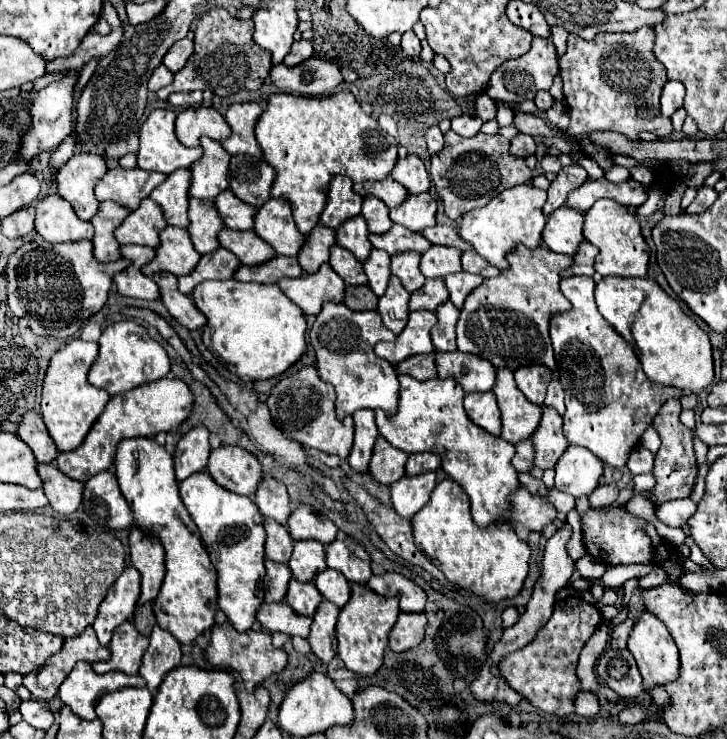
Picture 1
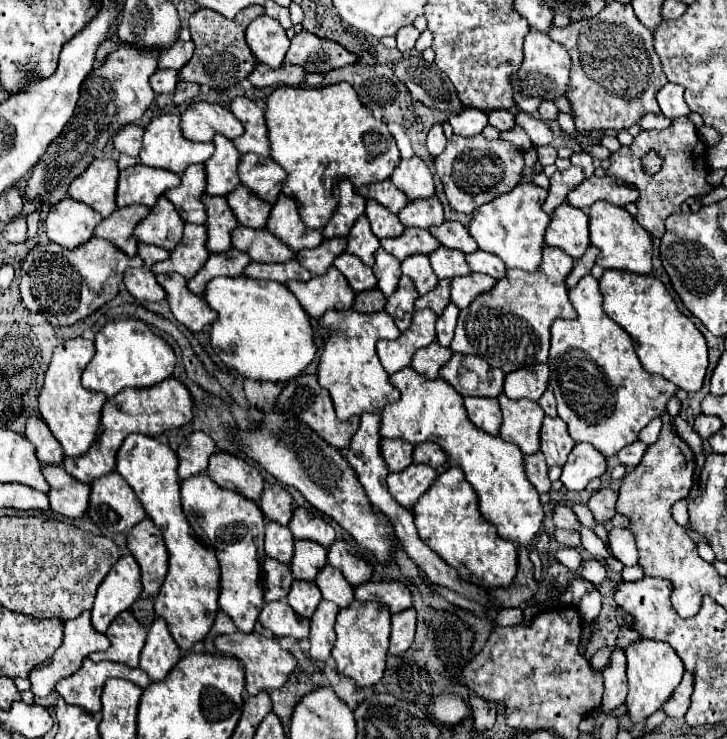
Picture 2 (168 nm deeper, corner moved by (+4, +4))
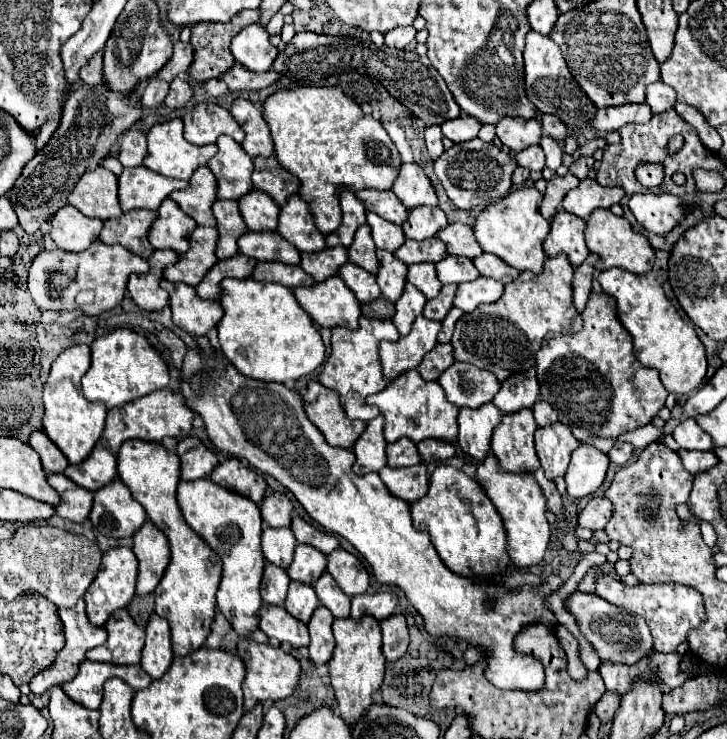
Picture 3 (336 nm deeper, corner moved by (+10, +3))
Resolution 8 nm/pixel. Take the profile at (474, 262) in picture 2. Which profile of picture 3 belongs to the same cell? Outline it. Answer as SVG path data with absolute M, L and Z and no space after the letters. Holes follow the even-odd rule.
M483 253L479 257L473 259L473 265L477 267L477 271L483 275L483 277L491 277L491 279L497 279L501 281L503 285L505 283L511 283L513 279L519 277L519 271L509 267L505 261L501 261L497 255L491 255L491 253Z

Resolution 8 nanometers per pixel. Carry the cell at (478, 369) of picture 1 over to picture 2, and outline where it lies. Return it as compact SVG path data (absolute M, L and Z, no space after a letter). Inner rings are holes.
M453 354L453 358L441 368L439 376L461 396L497 398L503 392L503 372L499 368L491 368L477 356Z

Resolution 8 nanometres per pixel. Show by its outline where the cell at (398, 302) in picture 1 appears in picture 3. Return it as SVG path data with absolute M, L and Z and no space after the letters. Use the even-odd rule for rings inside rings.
M411 283L405 285L401 299L395 303L395 315L393 315L393 325L401 335L407 335L411 331L413 319L421 315L425 301L427 301L425 295L417 287L413 287Z

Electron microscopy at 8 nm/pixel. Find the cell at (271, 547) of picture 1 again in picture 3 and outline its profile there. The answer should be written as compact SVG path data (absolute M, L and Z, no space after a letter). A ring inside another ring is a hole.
M265 527L263 535L261 535L261 547L263 547L263 555L269 563L285 569L291 565L293 551L297 547L297 539L291 529Z

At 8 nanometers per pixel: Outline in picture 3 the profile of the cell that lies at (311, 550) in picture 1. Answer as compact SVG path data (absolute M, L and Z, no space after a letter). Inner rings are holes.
M299 543L295 547L293 563L289 565L287 573L293 581L313 585L321 577L321 573L325 571L325 565L327 565L327 557L321 551L317 551L315 547Z

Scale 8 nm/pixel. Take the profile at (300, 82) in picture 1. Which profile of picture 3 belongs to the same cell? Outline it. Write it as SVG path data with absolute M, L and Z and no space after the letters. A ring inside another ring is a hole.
M235 63L225 75L221 75L221 79L229 85L231 91L259 91L265 89L269 85L273 85L281 75L277 75L277 71L267 71L267 73L253 73L253 71L245 71L245 67L241 67L239 63Z

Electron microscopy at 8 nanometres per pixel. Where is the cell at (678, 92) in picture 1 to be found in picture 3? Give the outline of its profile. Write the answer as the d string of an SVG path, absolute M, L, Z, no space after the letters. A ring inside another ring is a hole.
M657 81L647 87L647 105L651 107L653 113L663 113L671 109L677 103L673 87L665 85L663 81Z

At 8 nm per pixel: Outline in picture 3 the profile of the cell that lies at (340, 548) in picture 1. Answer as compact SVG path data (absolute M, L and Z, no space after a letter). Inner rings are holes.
M335 549L327 557L327 571L349 597L365 593L369 587L369 573L365 565L345 549Z

